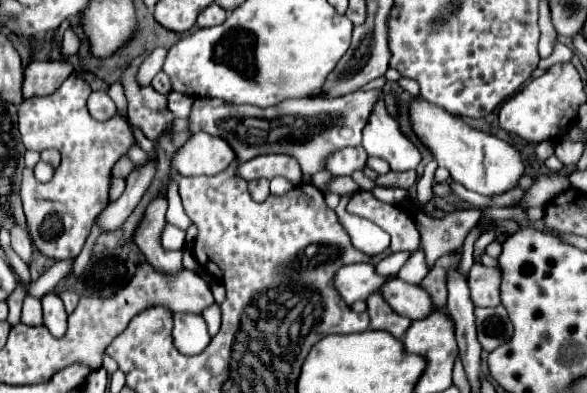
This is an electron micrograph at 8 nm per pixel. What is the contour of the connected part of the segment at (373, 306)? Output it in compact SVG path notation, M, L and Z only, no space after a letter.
M373 293L369 299L367 299L367 311L369 311L369 317L371 317L371 329L383 329L383 331L389 331L393 333L395 337L403 337L405 331L409 329L411 325L411 319L409 317L401 317L397 315L381 297L379 293Z

